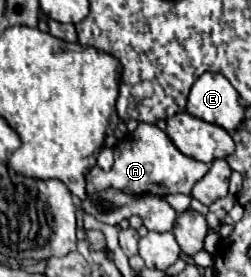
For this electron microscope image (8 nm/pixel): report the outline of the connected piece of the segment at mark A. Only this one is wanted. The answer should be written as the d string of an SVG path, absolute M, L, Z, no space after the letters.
M140 122L138 128L114 146L114 166L104 172L94 166L86 176L86 192L96 194L108 188L116 188L128 194L188 194L192 186L208 172L208 164L184 156L164 130L156 124Z

